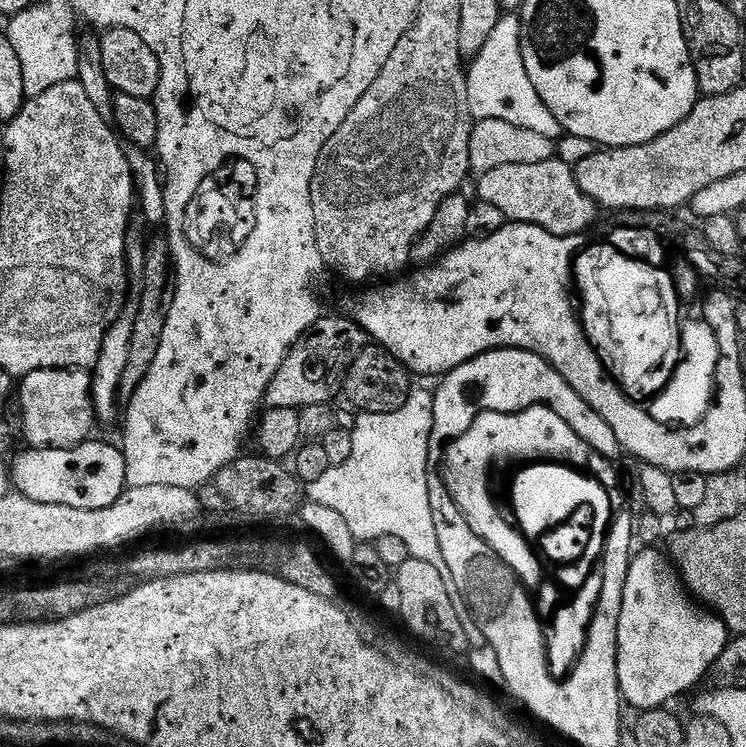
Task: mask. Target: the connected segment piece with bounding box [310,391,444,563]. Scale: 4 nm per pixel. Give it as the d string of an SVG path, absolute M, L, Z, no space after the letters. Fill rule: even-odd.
M417 391L404 407L396 412L359 413L356 429L351 429L353 452L349 460L331 468L322 478L315 480L316 488L310 496L311 503L321 504L330 509L339 519L345 520L357 541L375 542L384 536L402 537L407 542L409 555L426 562L441 561L442 550L438 540L436 512L432 506L432 496L443 491L443 479L434 468L428 468L428 455L432 452L436 409L434 396L428 392Z

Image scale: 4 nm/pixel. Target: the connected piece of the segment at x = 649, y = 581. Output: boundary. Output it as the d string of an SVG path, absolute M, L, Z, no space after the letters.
M644 552L637 560L635 557L634 584L636 580L636 588L640 593L632 608L628 637L625 640L623 637L618 648L618 684L622 696L639 710L659 708L667 705L667 700L690 691L707 672L715 669L730 639L728 625L715 611L693 599L677 569L666 556L665 560L660 552Z

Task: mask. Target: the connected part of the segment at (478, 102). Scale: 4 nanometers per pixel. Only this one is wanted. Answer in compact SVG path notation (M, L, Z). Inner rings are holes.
M516 14L501 19L498 38L479 49L476 65L471 65L470 76L474 81L474 104L490 120L510 122L528 130L552 128L552 109L548 107L537 81L528 73L528 60L524 57L524 24Z

